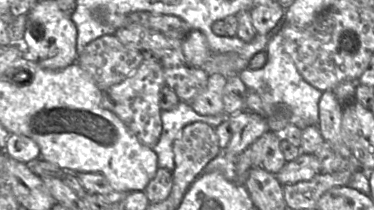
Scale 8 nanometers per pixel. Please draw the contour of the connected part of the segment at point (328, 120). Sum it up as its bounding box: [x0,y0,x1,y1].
[318,90,354,159]

